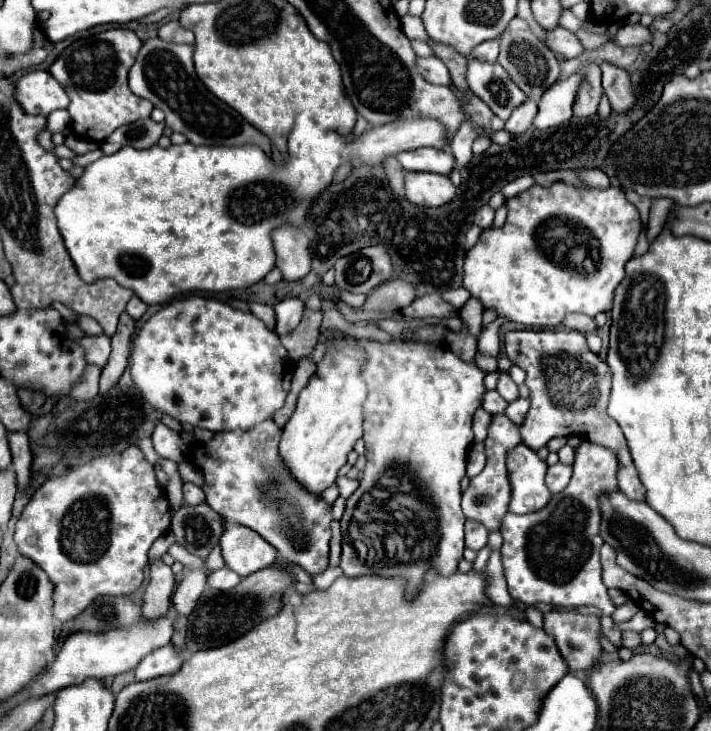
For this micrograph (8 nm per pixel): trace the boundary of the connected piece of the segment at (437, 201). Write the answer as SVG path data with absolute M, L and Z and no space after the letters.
M406 171L404 185L406 185L406 199L410 199L410 203L424 207L442 207L442 203L454 199L456 191L448 175L426 173L426 171L424 173Z

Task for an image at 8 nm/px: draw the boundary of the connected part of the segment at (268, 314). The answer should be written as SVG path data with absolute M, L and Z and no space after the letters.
M248 301L248 307L258 319L262 319L266 323L266 327L274 329L274 309L272 307L262 305L262 303L254 303L254 301Z

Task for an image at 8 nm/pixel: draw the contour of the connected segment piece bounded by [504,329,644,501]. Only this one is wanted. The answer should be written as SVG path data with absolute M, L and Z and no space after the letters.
M508 331L504 335L504 347L512 363L528 373L526 385L532 391L530 411L526 415L526 421L520 425L522 443L538 451L552 437L586 437L588 441L616 453L620 463L618 487L630 499L644 501L644 487L632 463L624 433L620 431L620 425L606 413L612 377L610 367L586 347L584 335L578 331Z

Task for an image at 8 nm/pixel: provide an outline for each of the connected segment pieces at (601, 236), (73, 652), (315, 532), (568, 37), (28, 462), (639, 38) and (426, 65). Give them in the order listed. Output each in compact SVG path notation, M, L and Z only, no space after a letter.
M554 183L552 187L538 187L532 185L530 189L518 193L512 199L506 199L506 209L508 209L508 217L506 223L500 229L484 229L478 243L466 253L466 261L464 261L464 287L472 293L472 297L480 299L484 303L486 309L496 309L498 315L504 315L516 323L522 325L530 325L530 327L556 327L564 321L564 317L568 313L584 313L584 315L598 315L604 311L612 309L612 301L614 301L614 291L620 285L620 281L624 279L624 265L626 261L630 261L630 257L634 255L634 247L640 235L640 215L638 209L626 199L624 191L618 187L608 187L608 189L576 189L570 187L568 183Z
M164 615L156 621L140 619L130 627L112 629L106 633L84 633L84 631L72 633L66 637L62 649L56 653L54 661L46 667L46 671L42 671L42 675L34 679L34 683L30 683L32 697L48 695L48 691L60 691L70 685L80 685L84 679L104 681L106 677L116 677L120 673L126 673L134 669L150 651L168 645L172 633L174 627L170 615Z
M266 419L248 431L222 431L216 433L210 443L194 447L190 451L190 461L204 473L206 483L202 489L214 511L230 523L254 529L270 541L288 563L302 567L314 577L328 569L332 511L320 495L310 495L294 483L284 463L278 459L280 435L282 431L272 419Z
M556 27L556 29L546 31L546 45L548 45L554 53L564 55L566 59L578 57L578 55L584 51L584 47L582 47L582 43L578 41L578 37L576 37L572 31L564 29L564 27Z
M24 431L8 433L8 443L12 451L12 469L18 477L18 489L28 489L30 485L30 467L32 467L32 451L30 441L26 439Z
M640 23L636 25L624 25L618 29L618 33L612 37L614 43L620 47L632 47L632 45L644 45L652 41L652 33L648 27L642 27Z
M434 55L416 57L416 67L428 83L432 83L432 85L450 85L450 73L446 71L446 65L438 57L434 57Z

